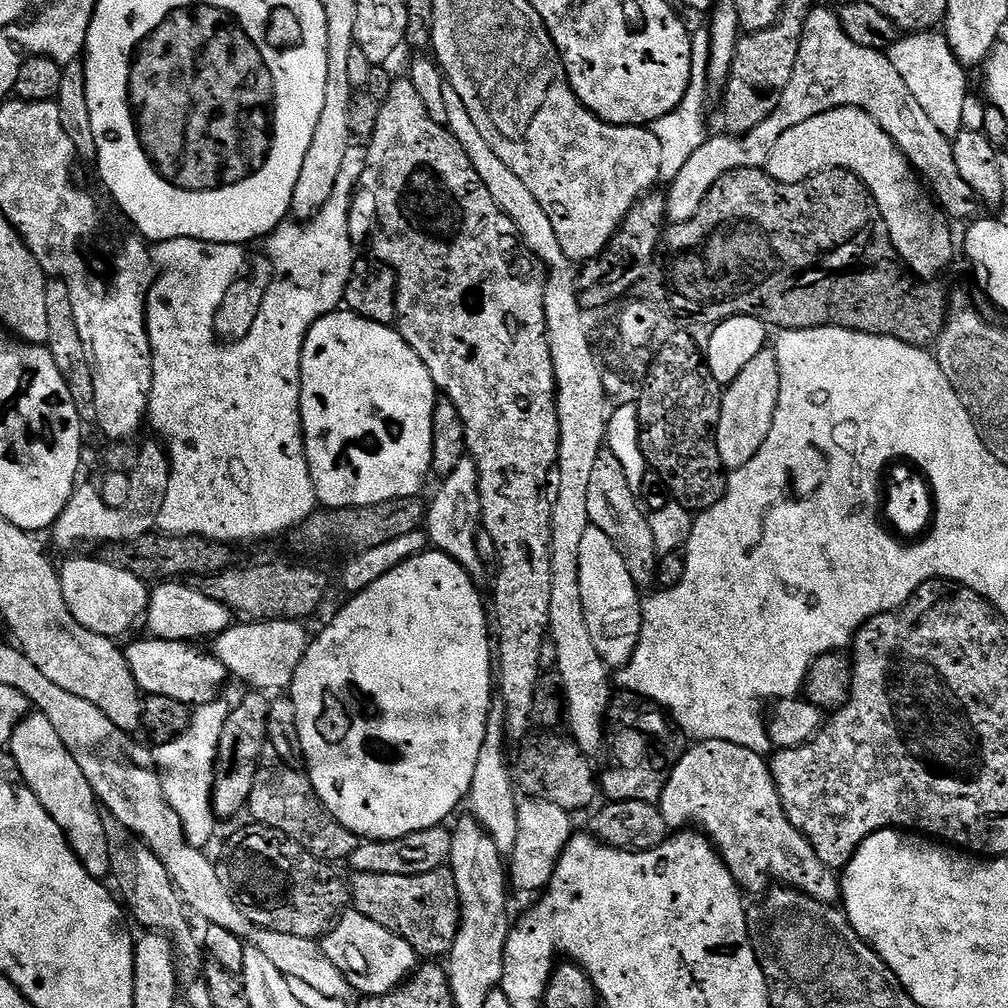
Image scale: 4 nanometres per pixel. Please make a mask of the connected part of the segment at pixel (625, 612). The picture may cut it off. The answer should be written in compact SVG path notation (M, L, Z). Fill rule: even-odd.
M589 527L578 549L578 586L582 589L582 610L586 610L586 626L590 629L590 638L594 638L594 646L602 662L609 669L619 670L630 662L634 650L638 646L638 638L642 630L642 592L636 587L634 578L630 578L630 570L626 570L626 562L622 562L622 554L618 554L618 546L602 534L602 530Z

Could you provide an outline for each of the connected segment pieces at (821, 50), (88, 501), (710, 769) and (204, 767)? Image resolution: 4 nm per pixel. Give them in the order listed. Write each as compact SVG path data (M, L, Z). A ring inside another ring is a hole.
M813 7L804 23L804 33L800 39L800 49L798 50L798 62L794 62L794 74L790 74L790 82L786 82L786 94L782 94L782 102L778 102L778 106L772 111L770 118L766 118L766 122L754 126L754 130L750 130L744 136L713 135L702 146L698 146L698 150L694 150L694 155L687 160L686 166L682 166L678 178L674 178L667 185L668 224L690 222L690 218L694 218L694 214L698 214L710 186L714 186L714 182L718 182L718 178L722 178L722 174L735 168L764 168L770 158L770 150L774 150L774 145L778 143L781 132L798 126L798 122L806 122L826 110L835 108L861 108L869 112L878 122L878 126L882 126L882 130L886 130L886 134L890 134L890 138L902 150L902 154L922 177L923 183L927 185L930 192L930 187L932 187L931 195L936 203L943 208L949 221L964 220L963 222L968 222L979 213L976 211L981 211L982 205L979 198L976 197L976 192L970 186L970 182L966 182L966 178L962 178L962 174L958 174L958 165L954 163L952 140L941 134L931 124L929 116L922 110L922 106L918 106L914 94L910 94L906 82L902 82L898 70L890 63L890 58L878 50L866 50L866 46L858 46L858 42L850 42L850 38L844 32L844 27L840 25L839 15L833 9L831 12L828 8Z
M151 438L144 444L136 465L130 468L130 502L125 508L108 508L99 489L81 483L73 491L68 505L52 525L50 535L64 554L72 554L75 548L84 548L87 544L104 544L103 546L120 546L126 540L135 540L141 534L152 534L158 528L158 514L162 514L162 505L166 503L166 490L170 490L170 470L172 463L168 457L167 447L159 439Z
M701 740L693 743L684 757L674 766L658 801L662 818L666 818L669 829L684 830L695 826L716 846L724 864L745 893L768 891L770 882L779 882L796 888L820 900L823 904L835 905L842 896L842 880L833 869L828 868L814 854L814 846L790 822L782 806L782 798L774 786L769 761L746 750L746 746L734 746L734 742Z
M224 698L199 705L193 711L188 729L181 736L175 736L170 742L159 745L154 752L161 784L164 787L164 798L181 819L184 837L188 839L188 843L201 850L207 849L212 827L218 824L212 811L212 787L216 777L218 742L222 738L222 726L229 711L230 704L227 704Z

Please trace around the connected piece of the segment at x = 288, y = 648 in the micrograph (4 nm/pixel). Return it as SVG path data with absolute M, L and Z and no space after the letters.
M299 620L236 622L215 637L214 655L226 666L231 677L237 676L242 683L249 684L249 689L288 690L310 643L310 632L304 627Z

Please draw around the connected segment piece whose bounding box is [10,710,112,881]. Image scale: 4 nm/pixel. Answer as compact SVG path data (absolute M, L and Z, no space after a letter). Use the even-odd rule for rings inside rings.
M37 710L25 716L12 735L10 754L16 759L22 778L30 790L34 790L38 802L42 802L46 814L58 822L62 834L68 839L69 846L82 866L86 866L95 880L107 881L112 867L110 846L106 846L106 829L102 827L102 805L49 719Z

